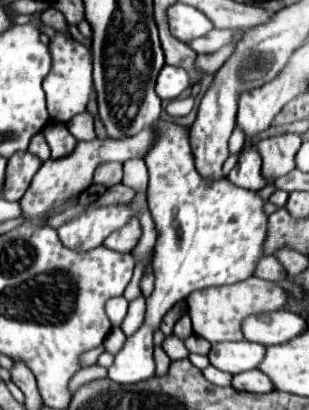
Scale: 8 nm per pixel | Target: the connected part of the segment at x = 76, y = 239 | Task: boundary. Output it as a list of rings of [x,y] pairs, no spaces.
[[[130,204],[88,210],[76,220],[60,226],[58,236],[66,248],[76,252],[88,252],[90,248],[103,244],[110,232],[122,228],[134,216],[136,212],[130,208]]]

